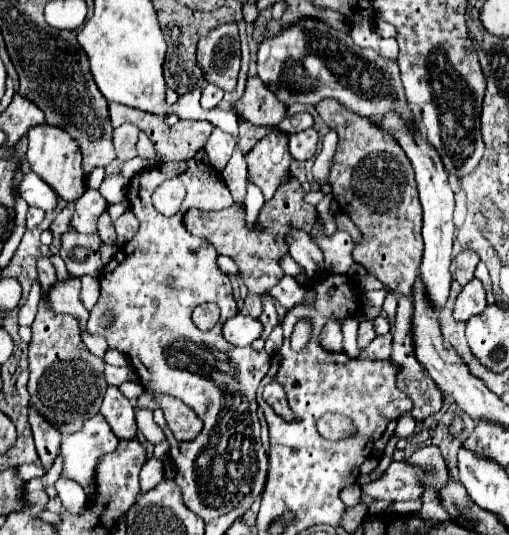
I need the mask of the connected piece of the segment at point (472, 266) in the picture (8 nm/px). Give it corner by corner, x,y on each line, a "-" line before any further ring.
470,249
460,251
456,255
456,275
454,275
454,279
460,283
460,287
464,287
466,283
472,281
478,261
480,261
478,255
474,251
470,251

